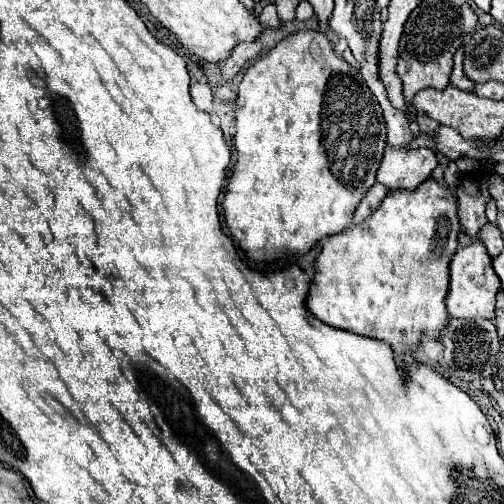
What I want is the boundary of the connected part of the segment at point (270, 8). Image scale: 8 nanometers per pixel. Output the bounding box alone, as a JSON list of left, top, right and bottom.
[258,4,280,30]

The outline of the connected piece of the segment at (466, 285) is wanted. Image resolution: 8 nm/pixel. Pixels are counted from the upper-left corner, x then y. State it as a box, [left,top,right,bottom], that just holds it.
[446,242,500,318]

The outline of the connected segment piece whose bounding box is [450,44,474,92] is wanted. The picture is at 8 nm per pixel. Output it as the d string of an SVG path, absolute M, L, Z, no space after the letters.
M464 44L456 50L456 54L454 54L454 70L452 70L452 76L450 76L450 84L452 86L456 86L456 88L462 88L462 90L466 90L466 92L470 92L472 88L474 88L474 82L470 82L466 76L464 76L464 70L462 70L462 66L464 66Z

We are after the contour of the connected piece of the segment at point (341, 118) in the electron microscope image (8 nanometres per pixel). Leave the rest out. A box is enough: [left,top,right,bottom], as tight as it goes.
[222,30,386,262]

